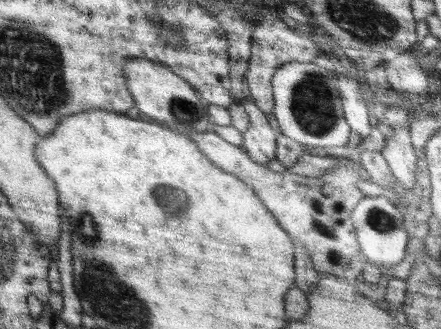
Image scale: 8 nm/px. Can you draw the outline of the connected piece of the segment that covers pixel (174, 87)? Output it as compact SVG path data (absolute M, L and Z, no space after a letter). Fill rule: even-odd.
M130 59L123 67L128 91L133 97L136 109L140 109L150 119L156 119L175 132L189 135L209 130L207 104L184 79L159 62L146 59Z

